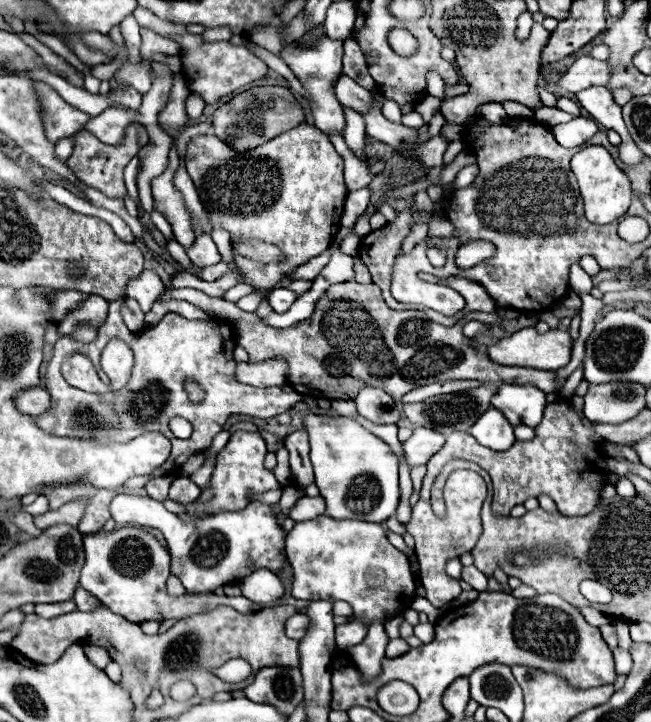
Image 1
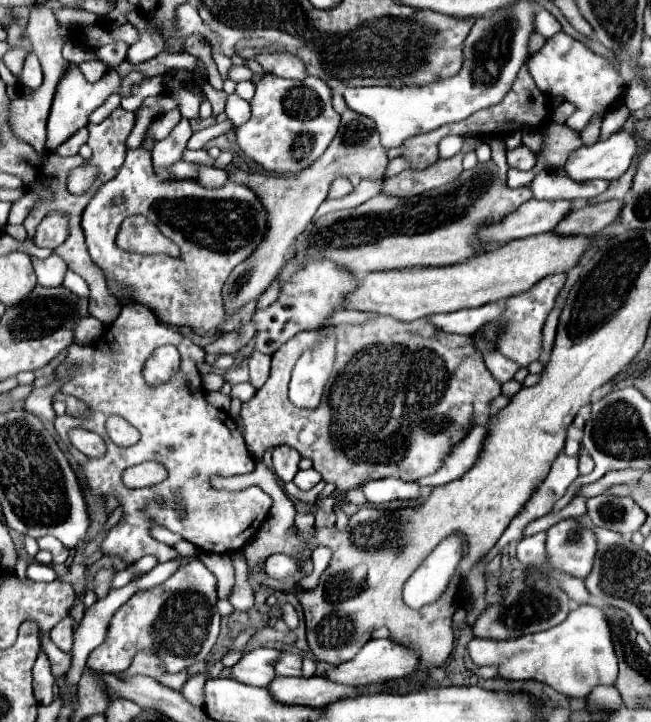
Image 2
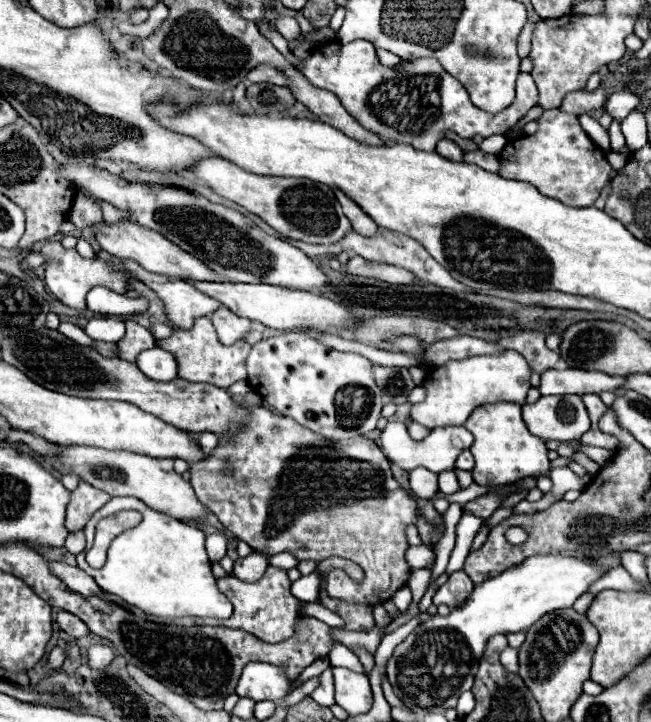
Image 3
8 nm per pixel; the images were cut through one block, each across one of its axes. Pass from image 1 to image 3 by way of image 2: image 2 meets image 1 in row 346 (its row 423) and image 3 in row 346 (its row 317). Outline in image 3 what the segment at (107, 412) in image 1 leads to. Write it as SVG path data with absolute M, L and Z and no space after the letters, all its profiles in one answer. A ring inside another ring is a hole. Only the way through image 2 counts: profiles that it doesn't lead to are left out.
M128 320L126 322L126 336L118 342L120 348L120 358L128 360L128 362L136 362L136 356L142 350L154 348L156 346L156 338L150 334L150 330L146 330L144 326Z

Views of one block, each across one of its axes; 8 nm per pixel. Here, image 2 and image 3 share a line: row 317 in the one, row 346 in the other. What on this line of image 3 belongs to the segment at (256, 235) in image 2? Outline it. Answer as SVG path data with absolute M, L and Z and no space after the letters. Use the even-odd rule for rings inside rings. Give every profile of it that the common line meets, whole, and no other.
M206 316L198 318L194 322L192 330L174 330L172 336L158 340L156 346L174 354L174 358L178 360L178 376L188 382L206 382L206 384L214 384L218 388L228 388L234 382L248 378L244 362L246 362L246 356L252 346L244 340L234 346L220 344L216 332L214 332L214 326L210 324L210 318L206 318Z

